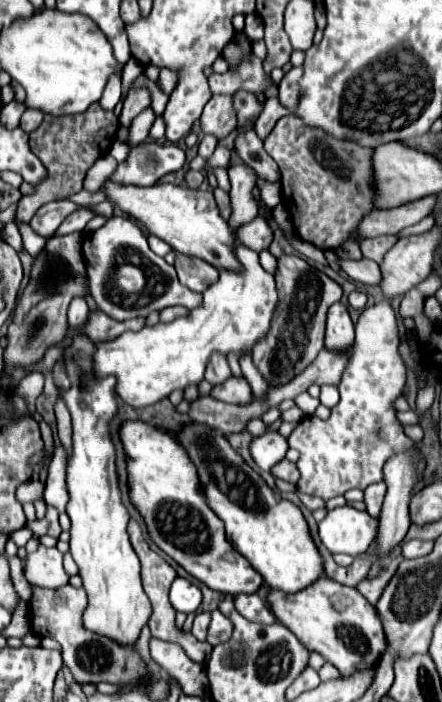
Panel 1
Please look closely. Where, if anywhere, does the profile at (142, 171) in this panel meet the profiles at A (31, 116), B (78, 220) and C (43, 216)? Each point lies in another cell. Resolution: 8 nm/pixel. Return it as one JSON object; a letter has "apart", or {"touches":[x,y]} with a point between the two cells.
{"A":"apart","B":"apart","C":"apart"}

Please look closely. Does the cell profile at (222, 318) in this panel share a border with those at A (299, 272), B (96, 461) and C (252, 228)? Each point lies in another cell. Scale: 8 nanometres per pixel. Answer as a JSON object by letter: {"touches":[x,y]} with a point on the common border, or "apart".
{"A":{"touches":[272,314]},"B":{"touches":[103,377]},"C":{"touches":[248,246]}}

